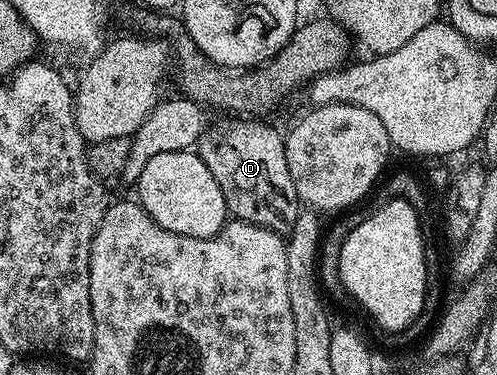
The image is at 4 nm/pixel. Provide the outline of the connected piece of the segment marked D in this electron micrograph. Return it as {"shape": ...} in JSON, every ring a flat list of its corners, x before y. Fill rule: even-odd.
{"shape":[[258,118,227,120,226,128,211,127,203,132,196,145,198,156,212,170,212,178,224,194,227,213,235,220,289,234,300,213,300,201,292,174,288,174,283,133]]}

